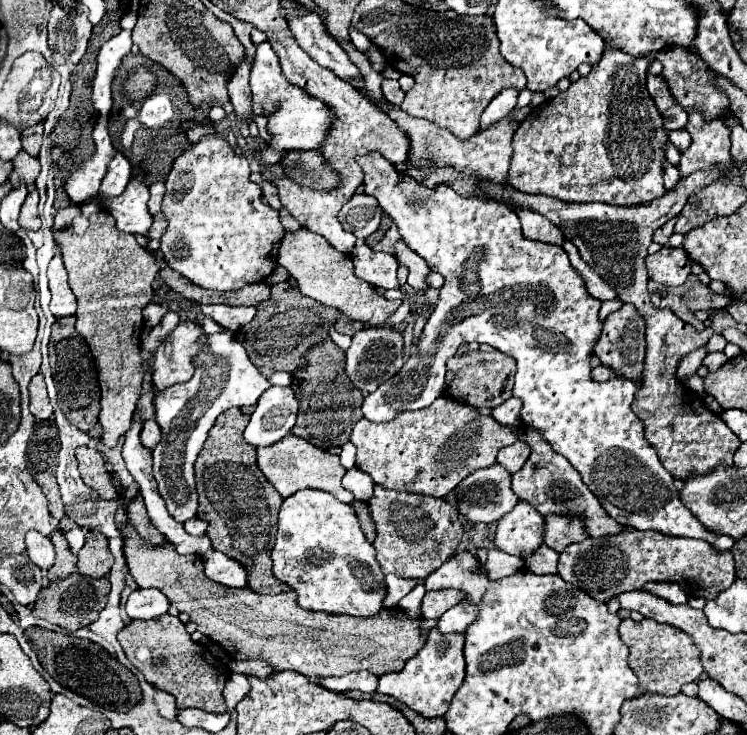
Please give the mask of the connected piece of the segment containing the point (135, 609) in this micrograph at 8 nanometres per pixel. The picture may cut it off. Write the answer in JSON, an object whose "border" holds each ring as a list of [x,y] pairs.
{"border":[[[138,588],[126,601],[126,613],[130,619],[156,619],[170,609],[170,603],[162,591]]]}

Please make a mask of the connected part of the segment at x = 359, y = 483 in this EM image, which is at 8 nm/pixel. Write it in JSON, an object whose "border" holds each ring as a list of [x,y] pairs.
{"border":[[[352,467],[350,471],[346,471],[346,475],[344,475],[344,479],[342,479],[342,485],[344,485],[350,493],[354,493],[354,497],[356,497],[358,501],[366,501],[366,499],[372,497],[372,487],[374,487],[372,479],[370,479],[364,471],[360,471],[360,469],[356,469],[356,467]]]}

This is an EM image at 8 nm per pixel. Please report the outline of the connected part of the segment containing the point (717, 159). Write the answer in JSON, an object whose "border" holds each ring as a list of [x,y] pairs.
{"border":[[[700,109],[690,111],[690,119],[686,123],[686,131],[692,137],[690,147],[682,153],[680,159],[680,173],[682,177],[700,171],[710,169],[718,163],[730,165],[730,127],[722,117],[716,117],[712,121],[704,121]]]}

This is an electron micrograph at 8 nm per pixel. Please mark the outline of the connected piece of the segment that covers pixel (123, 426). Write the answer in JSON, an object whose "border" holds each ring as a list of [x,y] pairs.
{"border":[[[68,205],[66,209],[58,209],[54,217],[54,237],[56,243],[62,249],[64,255],[64,267],[70,277],[70,287],[76,295],[76,329],[80,335],[86,339],[94,361],[98,369],[98,383],[100,383],[100,417],[98,423],[102,427],[102,443],[106,447],[114,447],[118,439],[130,429],[132,415],[136,411],[136,401],[142,393],[142,363],[140,363],[140,335],[144,331],[144,319],[142,319],[142,309],[152,301],[152,281],[158,275],[158,265],[146,249],[142,249],[132,233],[124,233],[116,229],[114,219],[106,213],[100,211],[96,215],[90,215],[88,229],[84,235],[76,235],[72,231],[72,219],[80,215],[78,205]]]}

